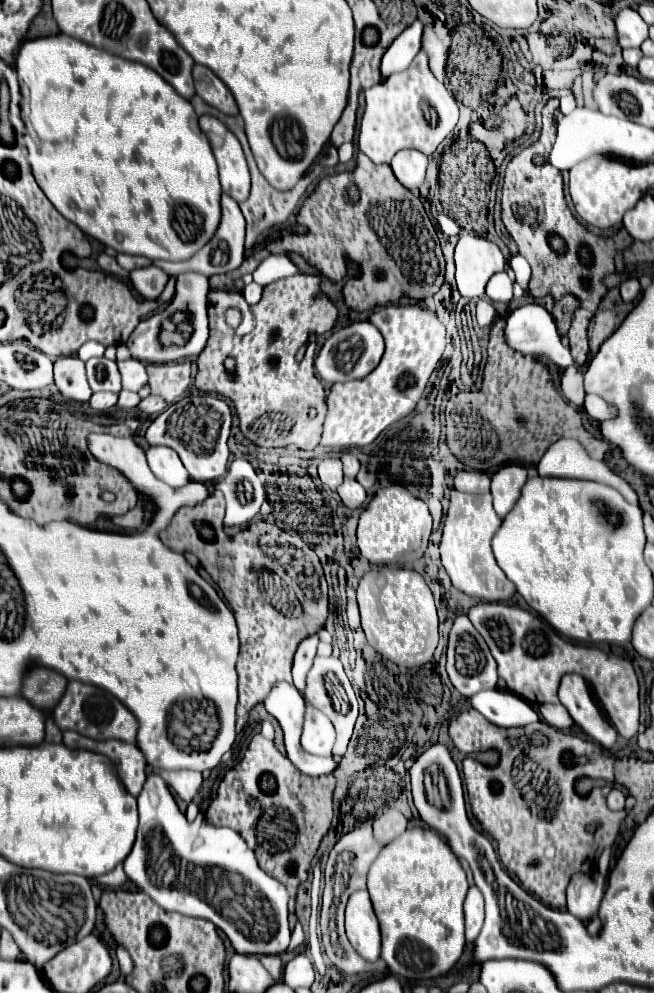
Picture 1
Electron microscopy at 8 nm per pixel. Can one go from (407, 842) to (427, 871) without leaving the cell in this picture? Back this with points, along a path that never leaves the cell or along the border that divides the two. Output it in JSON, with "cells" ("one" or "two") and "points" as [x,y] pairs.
{"cells":"one","points":[[418,855]]}

